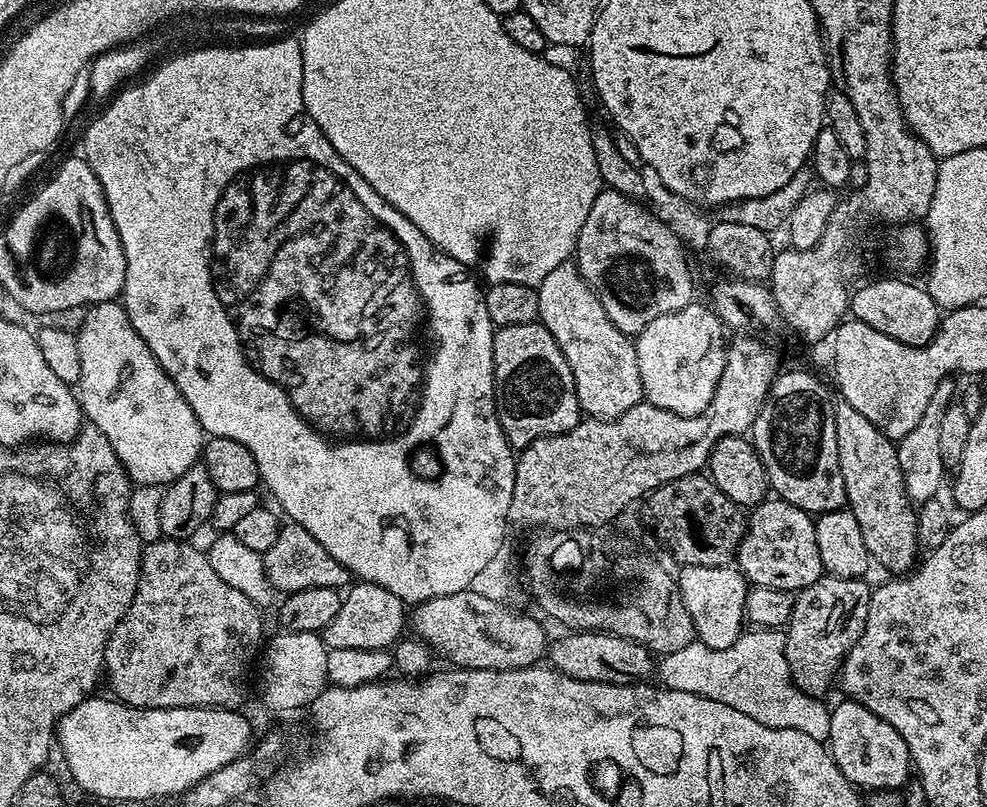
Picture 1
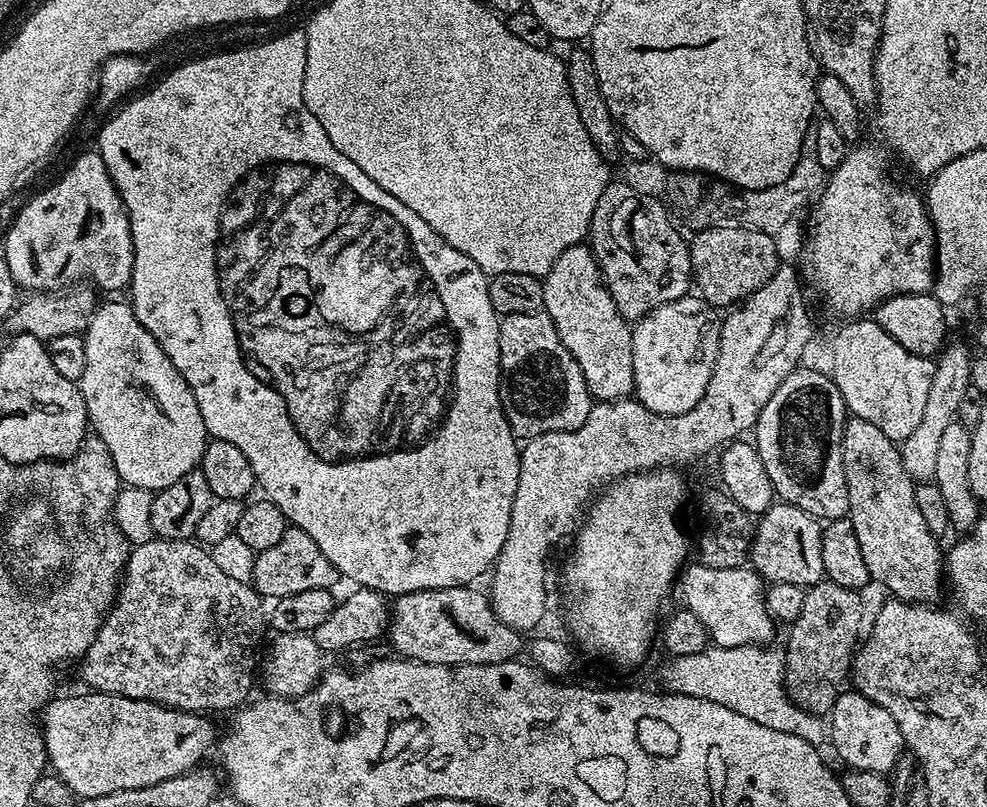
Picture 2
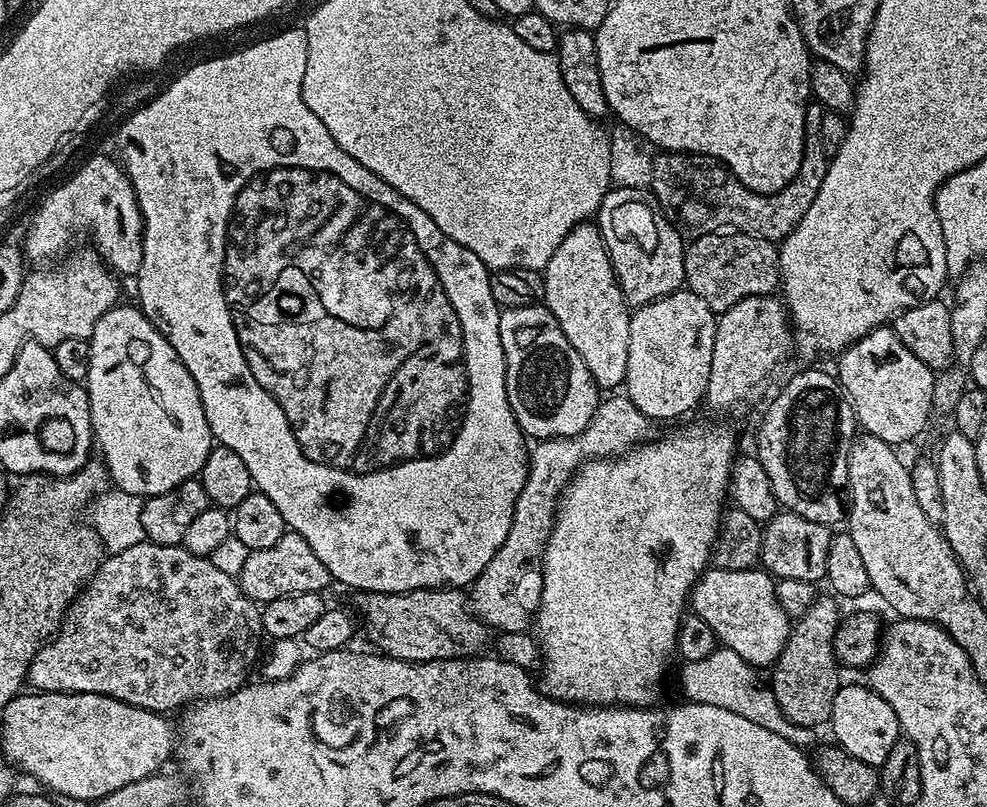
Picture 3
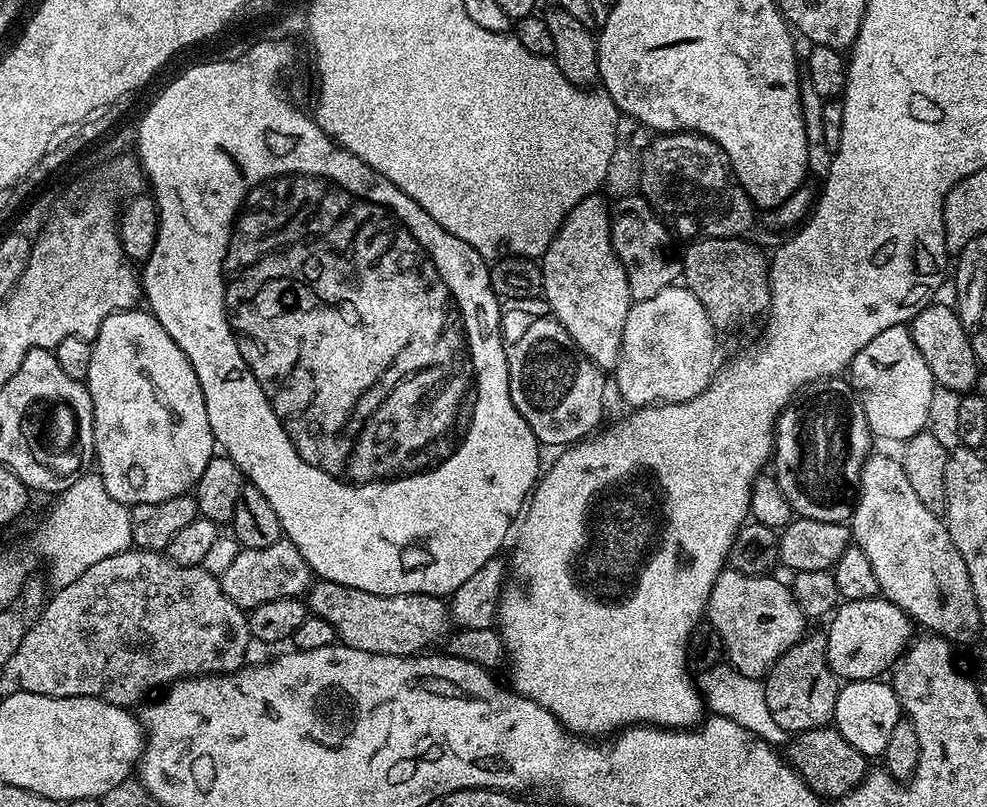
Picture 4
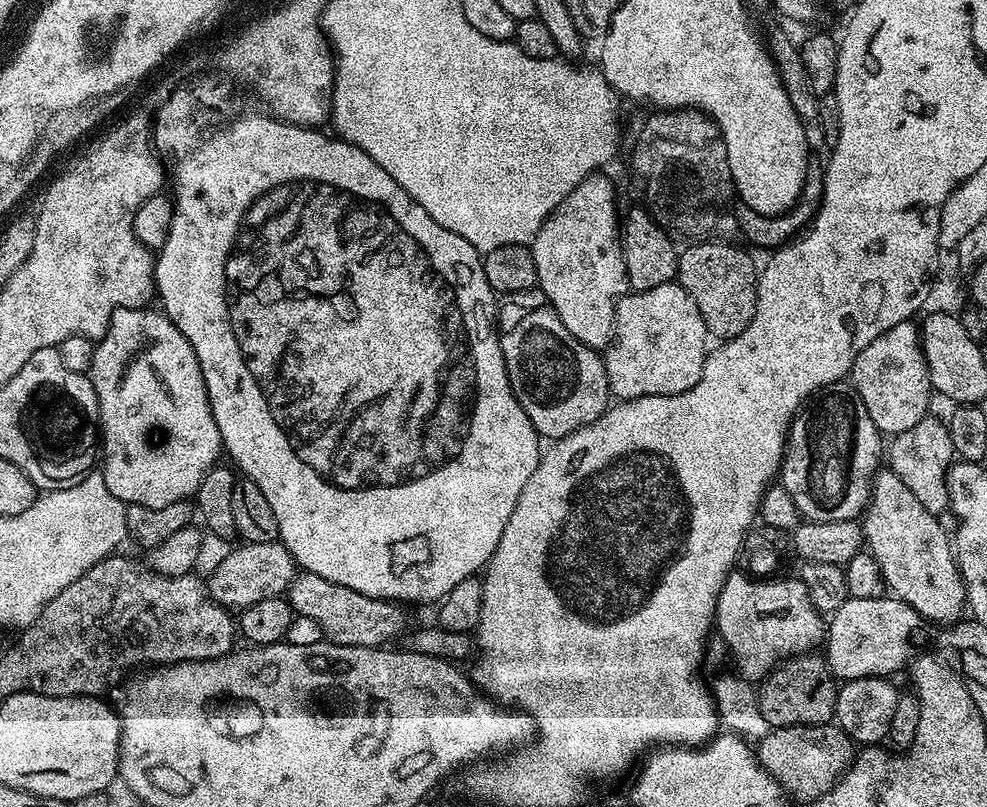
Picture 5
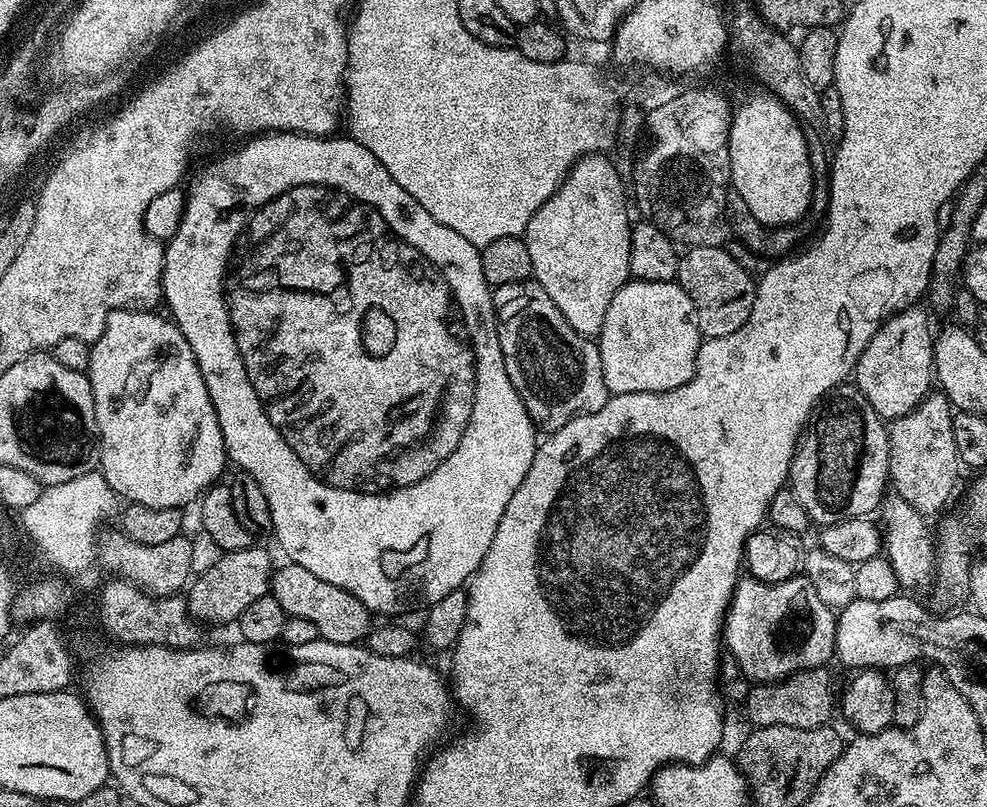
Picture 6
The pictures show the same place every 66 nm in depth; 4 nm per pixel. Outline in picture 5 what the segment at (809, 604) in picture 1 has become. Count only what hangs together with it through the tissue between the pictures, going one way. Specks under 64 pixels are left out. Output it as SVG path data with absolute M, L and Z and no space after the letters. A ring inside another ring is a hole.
M805 654L794 656L791 660L785 660L776 665L767 676L764 677L758 688L758 699L762 718L766 718L769 729L789 728L799 724L827 724L836 714L836 694L838 681L828 669L828 661L823 655Z

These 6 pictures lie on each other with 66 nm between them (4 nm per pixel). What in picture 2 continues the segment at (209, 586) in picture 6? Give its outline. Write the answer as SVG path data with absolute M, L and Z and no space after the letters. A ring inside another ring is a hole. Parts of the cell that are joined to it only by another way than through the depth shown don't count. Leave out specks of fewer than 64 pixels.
M289 526L286 534L270 550L256 553L251 585L261 596L275 602L290 594L302 594L302 590L326 590L337 587L338 573L336 567L318 550L318 542L306 534L306 530Z

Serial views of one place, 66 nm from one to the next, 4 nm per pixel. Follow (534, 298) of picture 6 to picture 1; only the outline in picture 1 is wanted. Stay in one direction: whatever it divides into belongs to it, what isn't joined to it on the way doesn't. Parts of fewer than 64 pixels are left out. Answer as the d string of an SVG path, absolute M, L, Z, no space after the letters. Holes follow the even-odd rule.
M539 322L496 328L492 333L492 361L496 383L496 413L513 449L530 446L543 436L574 430L582 419L574 374L554 342L554 334Z

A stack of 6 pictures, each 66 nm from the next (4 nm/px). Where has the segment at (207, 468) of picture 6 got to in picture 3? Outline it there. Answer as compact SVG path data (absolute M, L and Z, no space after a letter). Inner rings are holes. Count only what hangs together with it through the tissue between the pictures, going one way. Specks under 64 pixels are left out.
M117 306L110 309L106 314L102 314L102 318L98 318L98 322L94 326L88 345L90 346L90 370L88 371L86 387L88 401L90 402L90 422L92 423L94 444L98 450L100 447L101 454L99 453L99 455L102 457L104 467L108 469L109 481L119 491L147 498L158 494L166 494L182 482L199 477L206 458L212 453L214 441L210 430L210 422L206 422L206 410L202 410L202 398L198 386L194 382L194 378L190 378L190 370L186 370L186 366L182 366L178 354L174 354L174 346L170 346L170 342L166 342L164 335L144 317L144 313L136 306L132 306L132 308Z

